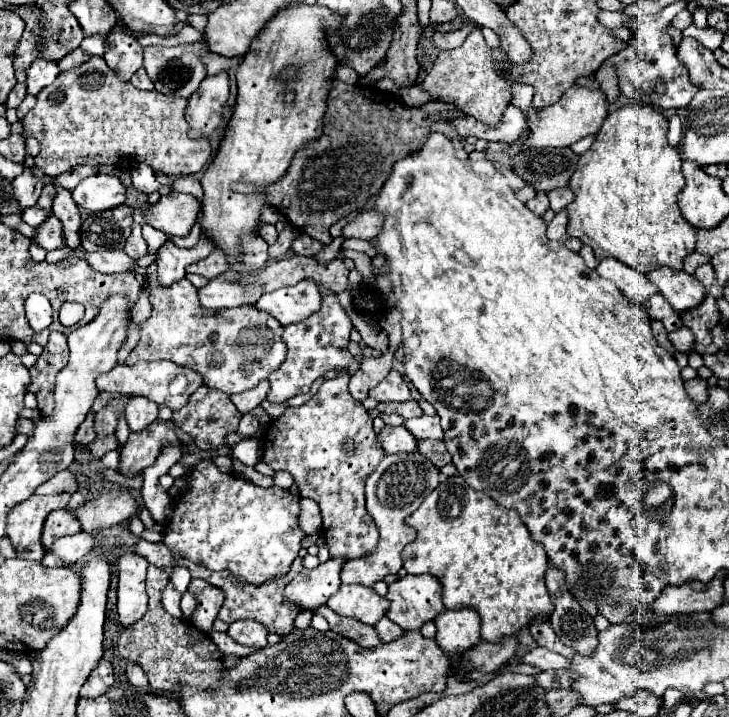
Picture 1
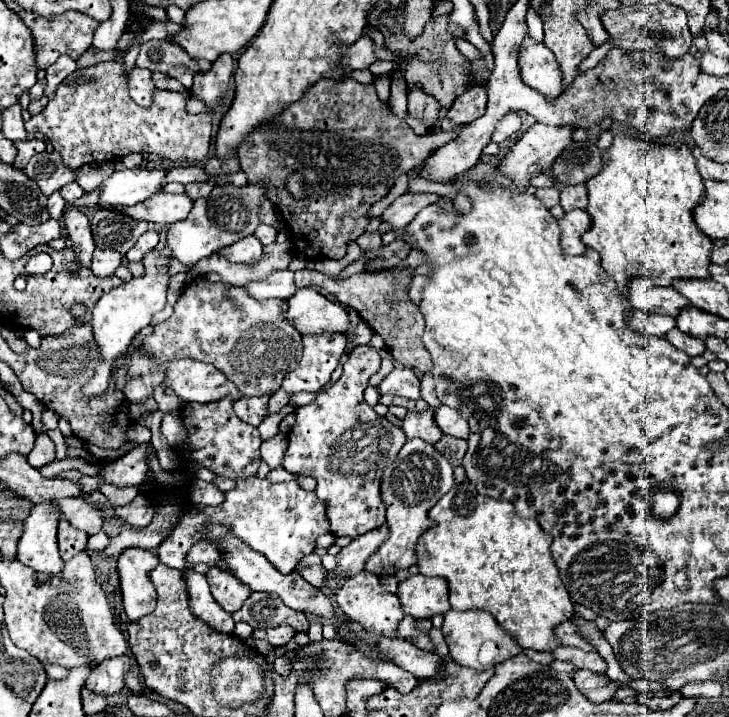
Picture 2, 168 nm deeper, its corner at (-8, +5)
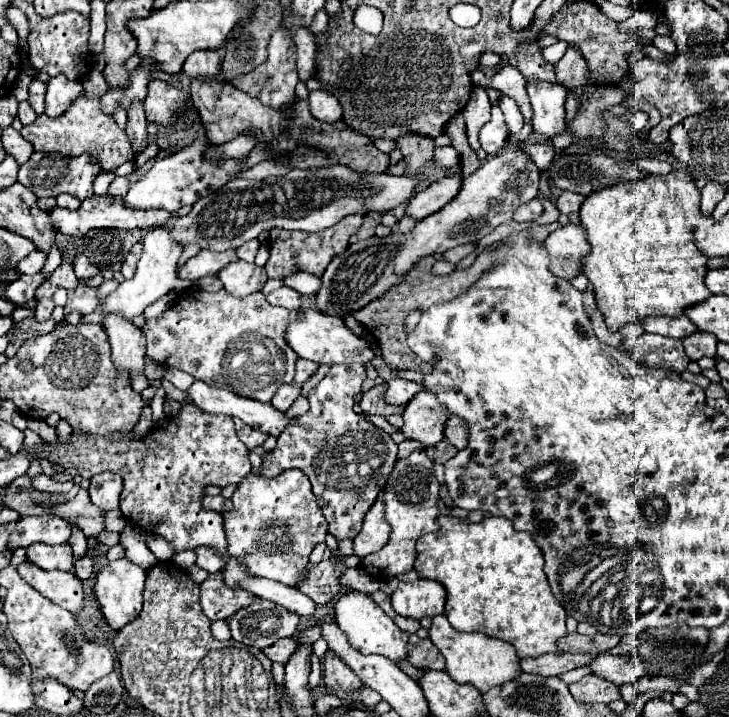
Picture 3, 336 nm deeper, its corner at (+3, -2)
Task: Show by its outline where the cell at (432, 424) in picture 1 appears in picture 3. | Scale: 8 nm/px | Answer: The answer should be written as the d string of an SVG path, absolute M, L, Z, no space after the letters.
M450 415L450 419L446 421L444 437L446 437L456 449L464 449L464 447L466 447L466 437L468 437L468 425L466 425L464 421L460 421L456 415Z

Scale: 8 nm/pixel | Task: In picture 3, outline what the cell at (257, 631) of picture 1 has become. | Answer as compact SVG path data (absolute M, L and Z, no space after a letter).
M284 637L284 639L278 639L272 647L262 649L262 653L264 653L270 661L286 663L286 661L290 659L290 655L294 653L294 649L296 649L296 641L290 639L290 637Z

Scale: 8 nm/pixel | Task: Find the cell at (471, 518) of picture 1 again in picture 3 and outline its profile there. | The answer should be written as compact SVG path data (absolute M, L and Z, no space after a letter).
M442 511L438 515L438 533L422 535L416 543L414 571L420 579L432 579L446 589L446 617L456 631L480 631L484 635L508 641L514 645L518 657L540 657L544 653L558 653L556 641L564 637L566 631L566 611L554 599L546 573L544 557L536 541L528 531L516 531L512 521L506 517L484 517L472 523L462 517L448 515Z

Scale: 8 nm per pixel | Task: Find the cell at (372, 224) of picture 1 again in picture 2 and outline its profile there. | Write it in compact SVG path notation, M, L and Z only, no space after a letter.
M407 192L399 196L385 212L383 220L393 226L393 230L403 230L427 204L433 204L439 200L439 194L421 194L421 192Z

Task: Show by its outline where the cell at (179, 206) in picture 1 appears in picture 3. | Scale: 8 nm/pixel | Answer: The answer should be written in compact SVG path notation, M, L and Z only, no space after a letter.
M94 195L90 199L84 199L76 211L54 207L54 211L50 211L50 215L52 215L52 225L68 237L82 237L90 229L142 229L142 231L150 231L156 227L164 227L168 223L168 219L172 217L172 213L168 213L164 209L124 207L124 203L120 203L118 197L110 197L110 195L104 195L104 197Z

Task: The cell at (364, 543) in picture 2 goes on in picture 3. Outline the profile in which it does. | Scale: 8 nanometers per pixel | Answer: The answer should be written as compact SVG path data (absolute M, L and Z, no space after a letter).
M378 495L376 503L372 505L372 509L368 511L368 515L364 519L362 531L354 539L354 555L358 559L364 559L366 555L380 551L380 547L384 547L384 543L388 543L390 527L386 523L382 511L384 511L384 499L382 499L382 495Z

